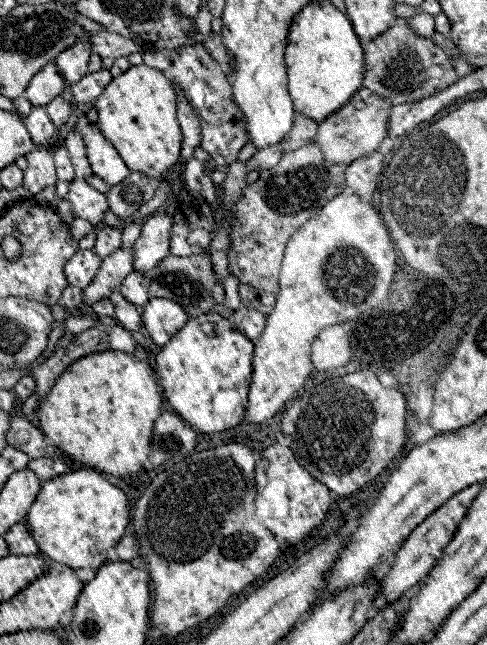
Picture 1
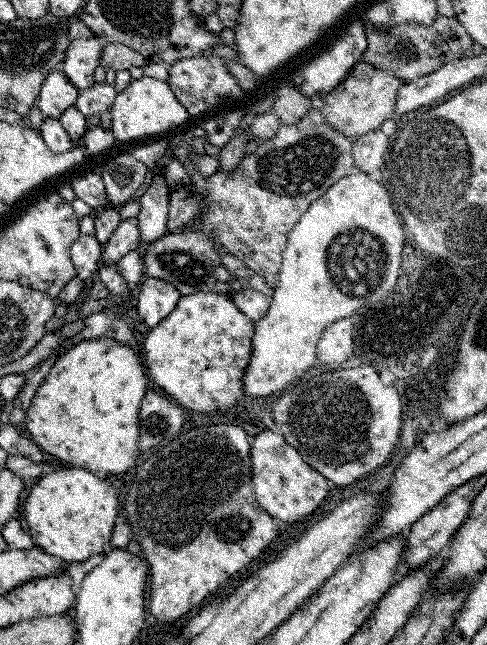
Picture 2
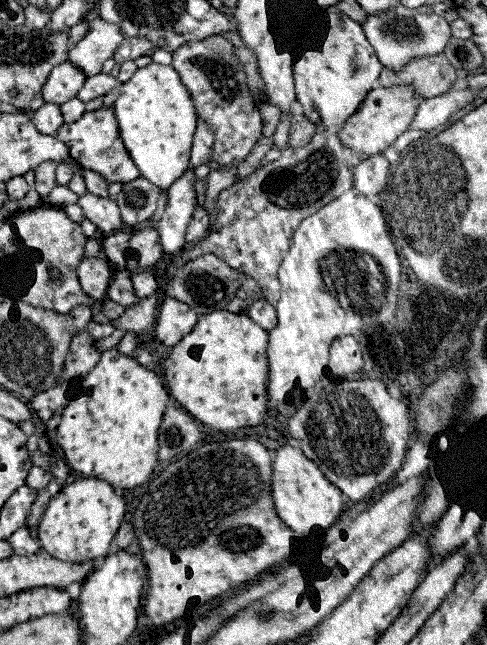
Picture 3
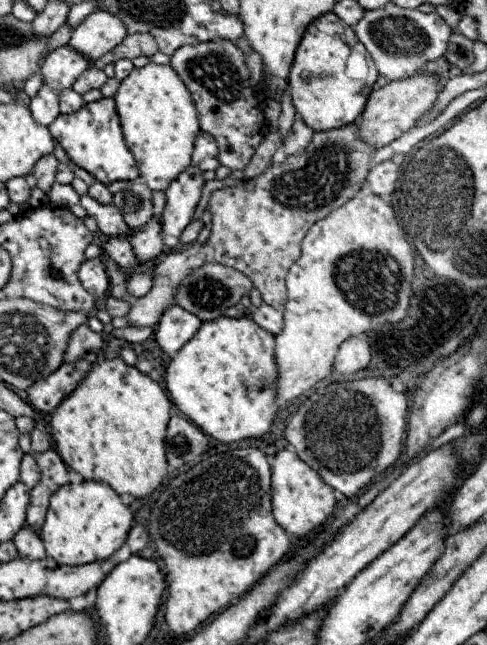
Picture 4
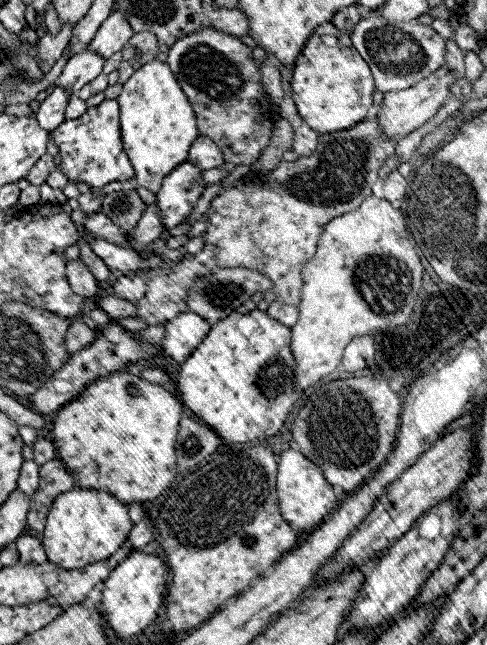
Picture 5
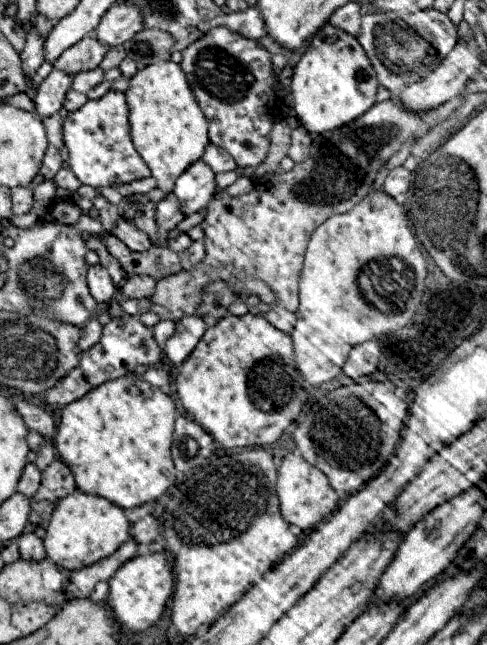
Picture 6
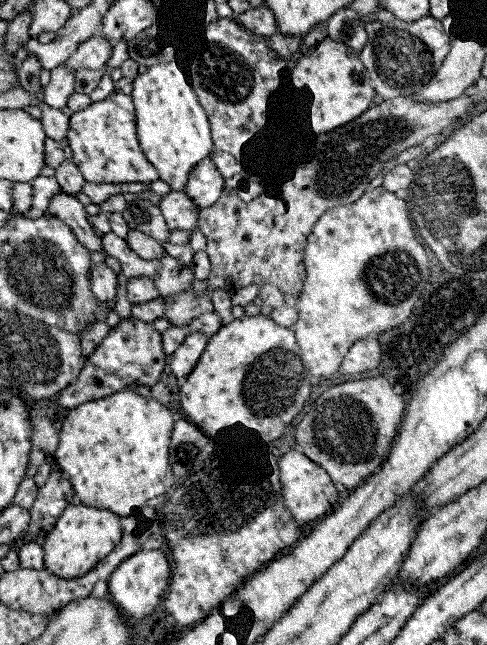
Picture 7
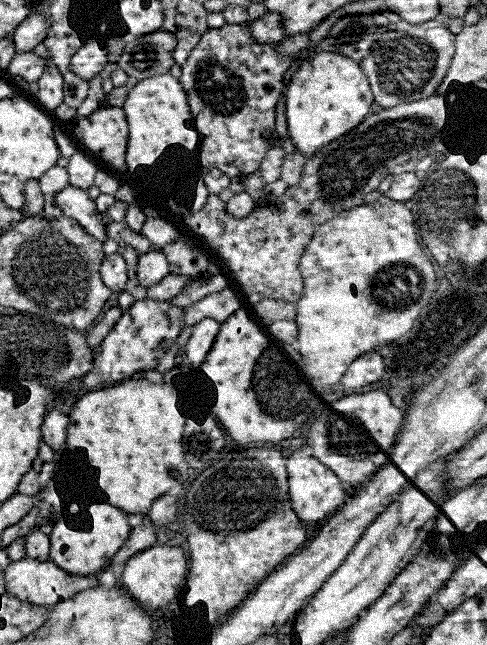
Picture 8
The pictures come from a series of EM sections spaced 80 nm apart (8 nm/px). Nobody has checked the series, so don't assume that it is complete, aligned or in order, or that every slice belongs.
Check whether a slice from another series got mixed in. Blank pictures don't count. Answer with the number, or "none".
none

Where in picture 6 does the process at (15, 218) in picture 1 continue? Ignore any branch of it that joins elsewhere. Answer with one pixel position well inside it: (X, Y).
(47, 269)

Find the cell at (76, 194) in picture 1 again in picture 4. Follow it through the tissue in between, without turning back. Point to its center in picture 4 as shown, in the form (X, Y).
(110, 224)

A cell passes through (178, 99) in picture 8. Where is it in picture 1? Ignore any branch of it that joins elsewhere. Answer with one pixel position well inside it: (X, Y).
(136, 111)

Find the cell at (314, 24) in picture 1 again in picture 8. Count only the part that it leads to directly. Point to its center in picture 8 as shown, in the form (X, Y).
(326, 97)

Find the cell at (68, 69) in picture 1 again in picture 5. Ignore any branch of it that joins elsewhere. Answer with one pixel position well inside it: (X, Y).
(113, 34)

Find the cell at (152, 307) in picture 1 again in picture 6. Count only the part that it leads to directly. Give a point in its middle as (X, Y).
(187, 331)

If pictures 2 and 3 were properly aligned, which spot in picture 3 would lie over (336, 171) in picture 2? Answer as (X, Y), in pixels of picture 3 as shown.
(329, 190)

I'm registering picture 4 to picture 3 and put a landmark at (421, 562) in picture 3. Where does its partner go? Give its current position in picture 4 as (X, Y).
(419, 555)

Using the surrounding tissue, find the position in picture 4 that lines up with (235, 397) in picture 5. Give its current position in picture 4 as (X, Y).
(228, 398)

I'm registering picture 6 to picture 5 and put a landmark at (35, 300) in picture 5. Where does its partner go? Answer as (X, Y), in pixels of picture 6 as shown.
(53, 303)

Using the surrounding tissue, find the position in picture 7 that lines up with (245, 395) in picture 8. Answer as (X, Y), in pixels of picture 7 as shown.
(234, 406)

